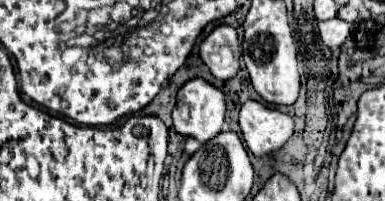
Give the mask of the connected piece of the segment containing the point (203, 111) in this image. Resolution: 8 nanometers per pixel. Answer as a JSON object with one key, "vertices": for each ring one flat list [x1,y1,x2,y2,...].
{"vertices":[[194,78,178,90,176,98,178,106,172,112,172,122,178,134,206,144,218,132,222,132,226,102,218,88,202,78]]}

